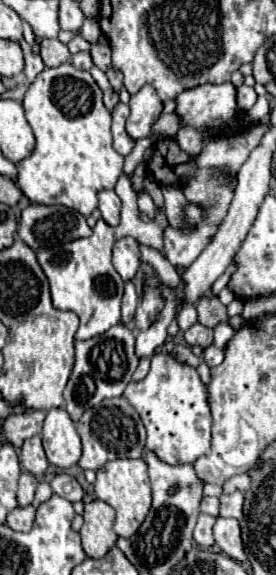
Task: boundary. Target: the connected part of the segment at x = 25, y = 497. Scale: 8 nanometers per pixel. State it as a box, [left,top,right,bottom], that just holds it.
[18,472,38,506]

